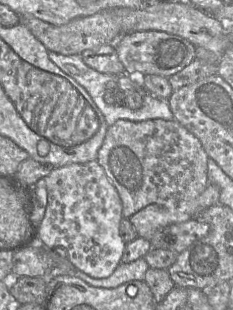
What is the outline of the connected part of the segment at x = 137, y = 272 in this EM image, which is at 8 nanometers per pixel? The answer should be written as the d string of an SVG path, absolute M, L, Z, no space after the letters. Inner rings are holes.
M142 257L129 263L121 262L114 272L107 278L93 278L80 270L75 270L74 273L70 275L76 276L94 287L116 288L129 281L143 281L148 269L149 265L145 258Z

